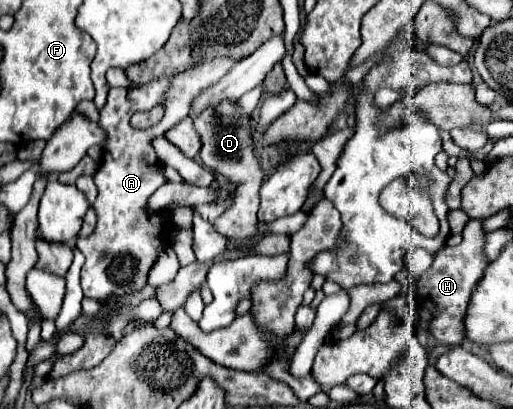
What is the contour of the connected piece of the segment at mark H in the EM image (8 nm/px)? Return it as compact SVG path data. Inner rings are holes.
M471 219L463 229L461 245L441 249L435 255L433 265L425 273L421 273L417 281L417 293L423 299L423 305L429 309L429 313L433 313L433 321L429 323L429 333L437 341L443 341L445 345L463 345L465 309L475 283L481 279L483 269L489 263L483 257L483 235L485 233L481 229L481 221Z

